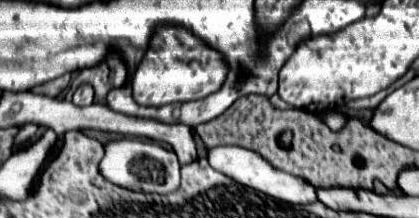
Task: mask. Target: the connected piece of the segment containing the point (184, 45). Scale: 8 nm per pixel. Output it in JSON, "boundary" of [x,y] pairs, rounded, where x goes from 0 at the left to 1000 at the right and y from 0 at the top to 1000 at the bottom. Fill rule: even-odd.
{"boundary":[[[387,106],[368,133],[358,206],[325,307],[315,408],[320,408],[320,454],[334,482],[387,491],[401,472],[487,454],[516,427],[544,344],[544,280],[525,234],[492,206],[453,133],[415,106],[406,115],[411,124],[396,124],[396,106]]]}

